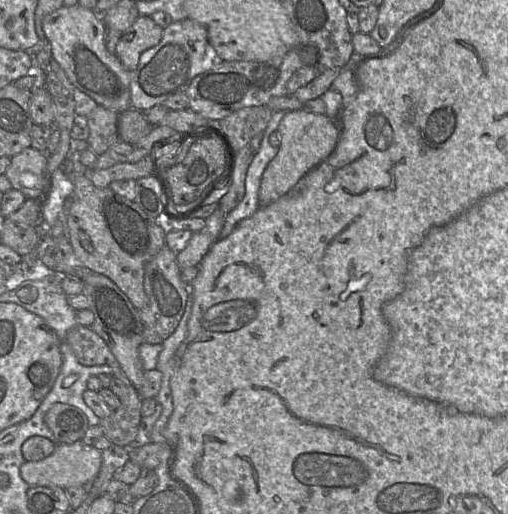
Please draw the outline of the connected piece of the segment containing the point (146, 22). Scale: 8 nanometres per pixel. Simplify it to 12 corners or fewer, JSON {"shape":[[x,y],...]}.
{"shape":[[138,16],[122,34],[115,55],[134,71],[140,55],[156,46],[163,29]]}

